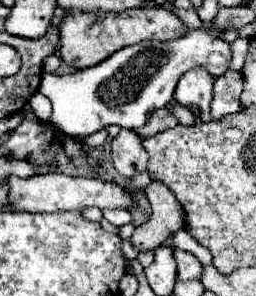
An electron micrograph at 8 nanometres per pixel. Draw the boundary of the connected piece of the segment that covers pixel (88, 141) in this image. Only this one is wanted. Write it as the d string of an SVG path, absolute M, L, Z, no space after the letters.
M104 128L100 131L90 135L89 137L83 140L83 144L89 149L93 149L95 147L100 147L105 142L106 138L108 137L108 129Z

